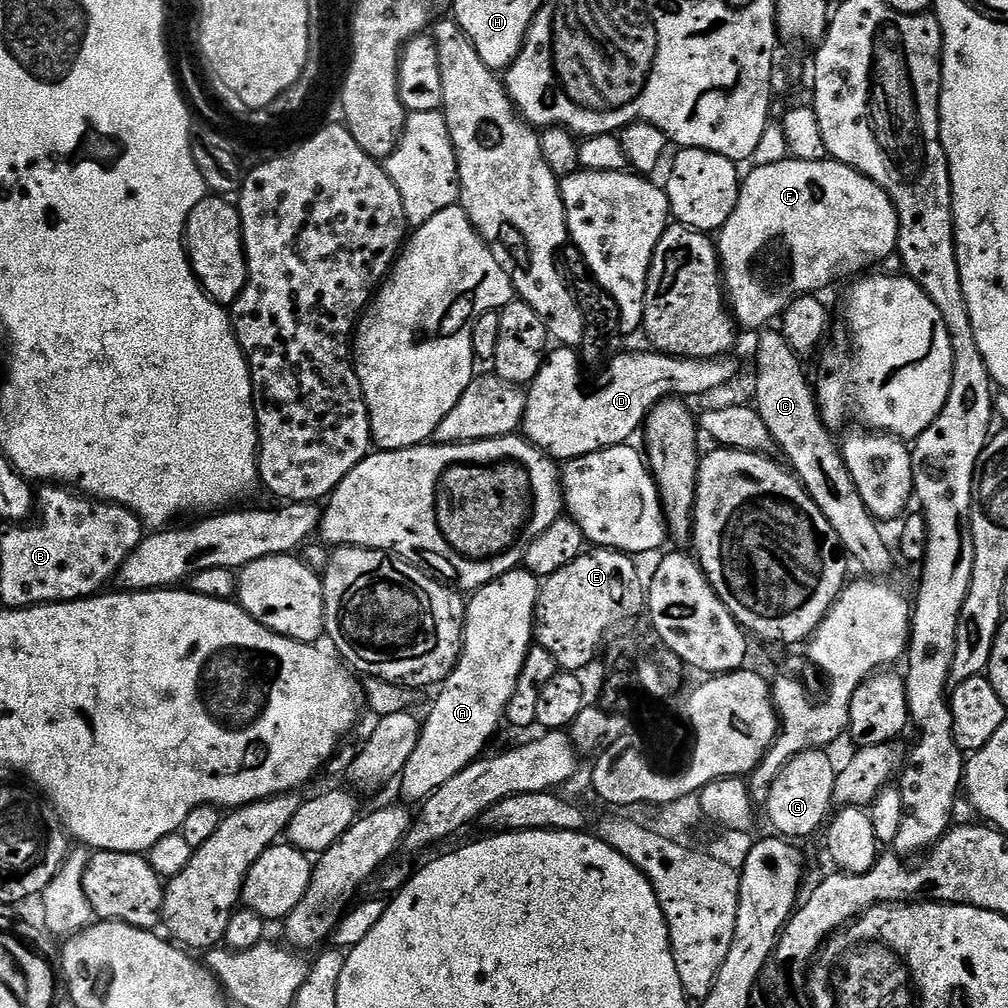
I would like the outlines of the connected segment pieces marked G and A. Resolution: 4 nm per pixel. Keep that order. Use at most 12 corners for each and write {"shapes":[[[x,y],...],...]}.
{"shapes":[[[798,754],[778,774],[768,820],[785,838],[825,827],[837,765]],[[541,581],[471,593],[400,792],[423,802],[485,755],[528,651]]]}

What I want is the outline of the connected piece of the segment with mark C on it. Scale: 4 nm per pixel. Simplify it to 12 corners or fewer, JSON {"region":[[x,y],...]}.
{"region":[[776,328],[754,407],[841,549],[872,578],[892,552]]}

